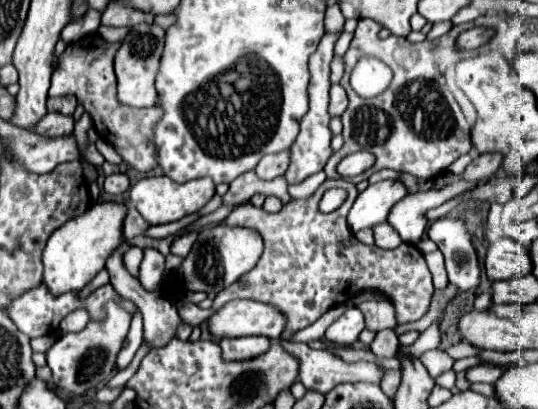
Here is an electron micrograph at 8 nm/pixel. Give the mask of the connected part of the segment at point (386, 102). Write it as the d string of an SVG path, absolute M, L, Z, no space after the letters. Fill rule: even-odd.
M370 18L358 20L358 28L354 32L350 48L344 54L344 76L340 80L340 86L346 90L350 100L346 112L342 114L344 146L330 156L324 172L328 178L340 178L336 172L338 162L354 150L366 150L376 156L374 166L366 170L366 180L370 178L370 174L382 168L404 170L418 178L432 180L436 174L446 172L456 158L472 150L470 124L466 122L458 102L446 88L444 80L446 68L464 60L464 54L454 50L454 42L462 30L470 28L470 24L452 26L448 34L436 40L424 40L420 44L412 44L406 38L398 36L380 40L380 28L382 26ZM362 56L376 56L392 68L394 78L388 90L384 90L380 96L362 98L352 92L348 84L350 72Z

